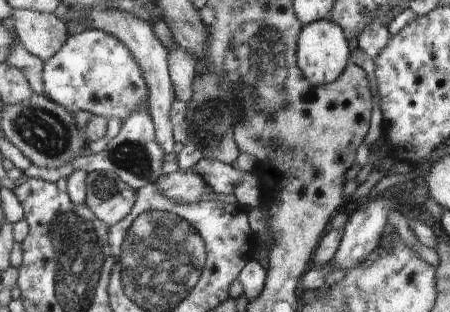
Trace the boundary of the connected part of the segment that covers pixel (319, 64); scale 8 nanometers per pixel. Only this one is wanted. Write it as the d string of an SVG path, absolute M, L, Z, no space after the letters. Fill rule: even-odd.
M329 19L316 20L305 26L298 43L298 64L301 65L302 72L305 73L310 84L314 86L330 84L344 74L350 58L350 48L344 35L341 25Z

